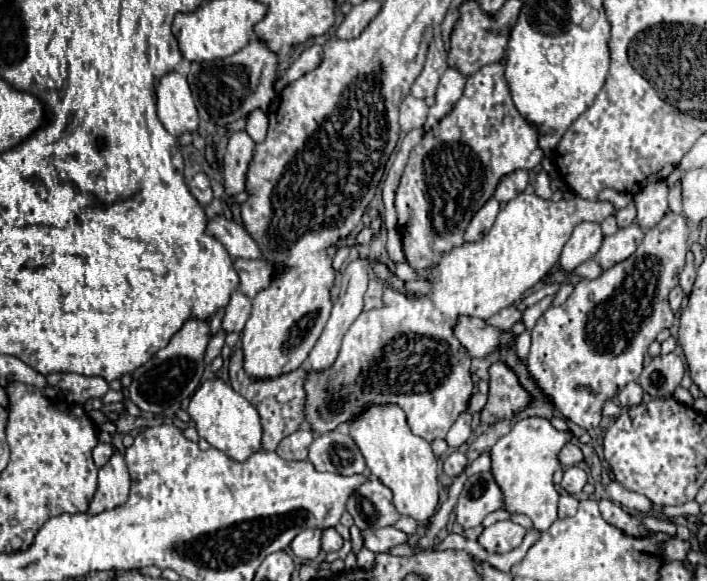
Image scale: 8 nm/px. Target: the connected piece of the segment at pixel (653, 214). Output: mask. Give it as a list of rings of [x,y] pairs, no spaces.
[[[657,180],[647,184],[639,194],[633,196],[635,208],[637,208],[637,224],[643,230],[653,228],[663,214],[669,210],[667,206],[667,194],[669,194],[669,186],[665,180]]]

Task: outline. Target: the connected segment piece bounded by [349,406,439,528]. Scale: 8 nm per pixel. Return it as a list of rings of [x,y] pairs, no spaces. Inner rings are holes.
[[[399,406],[369,410],[369,414],[361,414],[361,422],[353,422],[349,430],[371,474],[375,474],[393,492],[395,510],[401,516],[413,518],[417,522],[417,528],[427,528],[429,518],[435,514],[439,504],[437,458],[431,452],[431,444],[423,438],[417,438],[409,430],[405,414]]]

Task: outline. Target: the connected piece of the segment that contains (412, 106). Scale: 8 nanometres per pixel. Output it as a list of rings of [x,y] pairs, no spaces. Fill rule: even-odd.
[[[411,94],[405,96],[405,100],[401,104],[401,112],[399,112],[401,130],[409,132],[413,128],[421,128],[427,120],[427,112],[429,112],[429,106],[423,100],[413,98]]]

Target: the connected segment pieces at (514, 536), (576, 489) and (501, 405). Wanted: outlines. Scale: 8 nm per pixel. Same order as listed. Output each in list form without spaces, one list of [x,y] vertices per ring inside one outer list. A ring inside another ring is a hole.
[[[503,520],[503,522],[495,522],[493,526],[485,528],[483,534],[479,536],[479,544],[487,550],[487,552],[499,552],[505,554],[513,548],[517,548],[523,538],[525,538],[527,530],[511,520]]]
[[[577,466],[565,468],[565,476],[561,480],[563,490],[567,490],[569,494],[581,494],[585,484],[587,484],[587,474],[581,468],[577,468]]]
[[[493,364],[489,374],[489,400],[480,413],[483,424],[495,424],[503,418],[511,418],[529,402],[529,394],[519,386],[517,376],[505,364]]]

